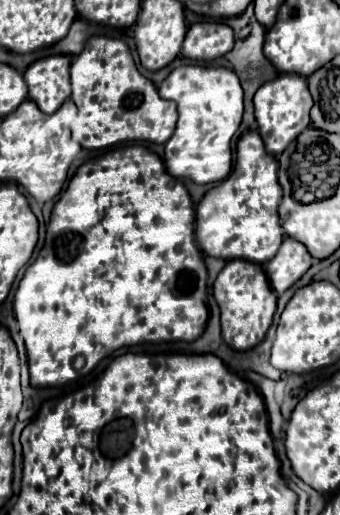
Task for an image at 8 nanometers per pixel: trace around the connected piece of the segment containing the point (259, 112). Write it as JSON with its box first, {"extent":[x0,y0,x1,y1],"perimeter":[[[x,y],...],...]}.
{"extent":[254,73,312,155],"perimeter":[[[294,73],[278,75],[276,79],[264,83],[254,95],[254,117],[258,123],[258,133],[266,145],[270,155],[280,155],[308,125],[310,125],[310,109],[312,95],[308,91],[306,79]]]}

